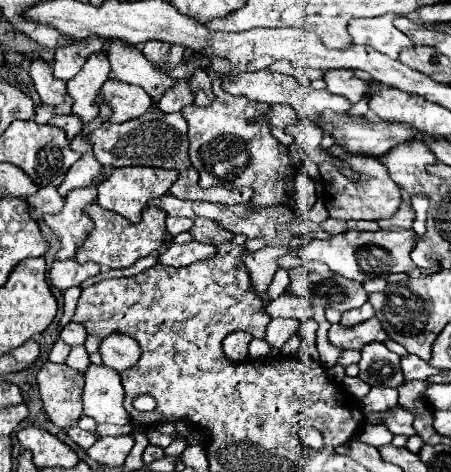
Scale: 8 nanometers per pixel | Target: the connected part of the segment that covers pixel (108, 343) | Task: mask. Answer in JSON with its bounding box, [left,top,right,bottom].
[100,334,140,372]

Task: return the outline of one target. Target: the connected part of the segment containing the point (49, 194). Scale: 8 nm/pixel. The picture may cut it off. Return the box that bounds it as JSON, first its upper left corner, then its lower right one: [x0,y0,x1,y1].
[26,186,64,218]

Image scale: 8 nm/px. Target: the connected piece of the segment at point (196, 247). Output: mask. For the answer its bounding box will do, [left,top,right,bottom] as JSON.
[158,242,216,266]

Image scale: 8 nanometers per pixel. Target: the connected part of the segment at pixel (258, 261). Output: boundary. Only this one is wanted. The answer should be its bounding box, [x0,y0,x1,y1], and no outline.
[246,244,290,306]

